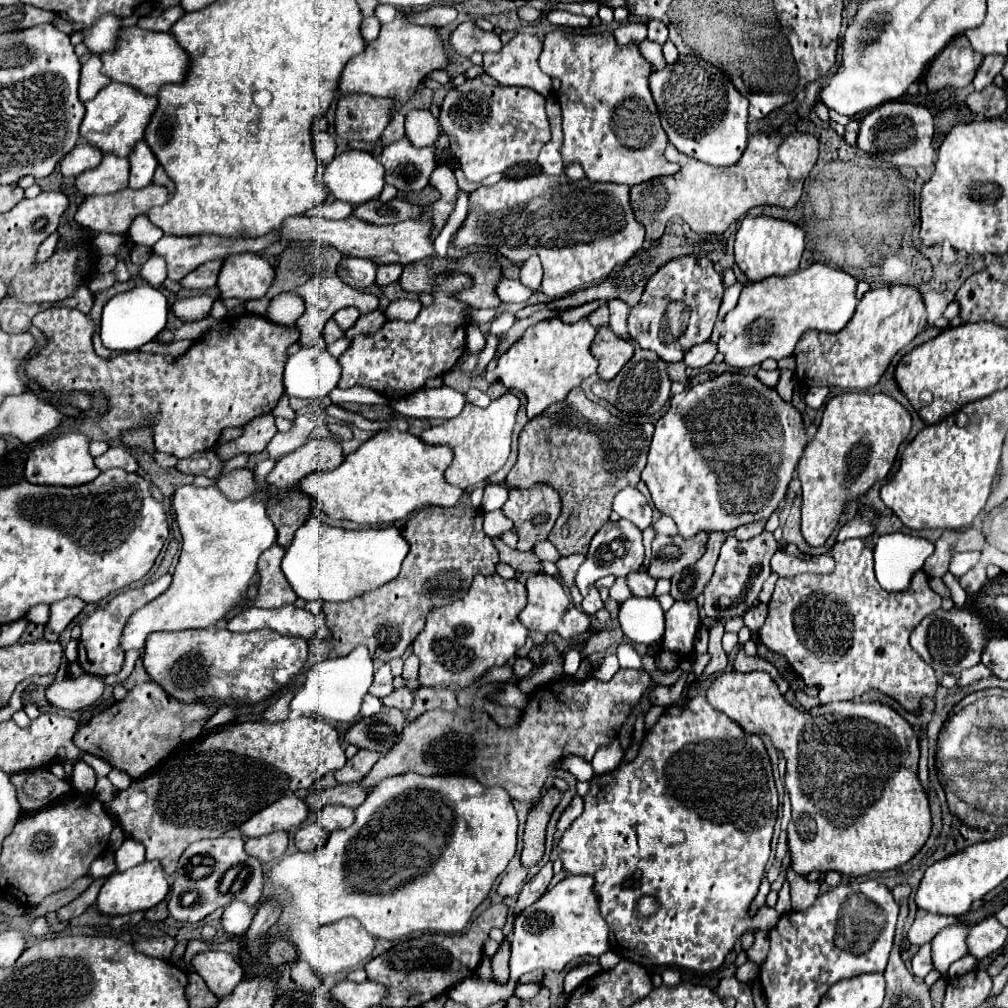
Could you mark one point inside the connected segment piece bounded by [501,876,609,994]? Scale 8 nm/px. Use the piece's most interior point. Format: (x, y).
(564, 924)

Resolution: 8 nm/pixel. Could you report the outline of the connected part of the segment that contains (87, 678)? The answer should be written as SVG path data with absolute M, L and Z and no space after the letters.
M83 674L77 678L65 678L61 682L53 682L47 688L47 700L67 712L81 710L89 704L93 704L103 694L103 678Z

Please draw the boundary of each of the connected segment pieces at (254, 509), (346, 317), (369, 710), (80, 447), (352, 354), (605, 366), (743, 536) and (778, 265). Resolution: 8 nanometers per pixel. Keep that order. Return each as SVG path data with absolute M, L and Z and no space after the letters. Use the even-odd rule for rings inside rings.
M181 486L173 494L173 510L183 534L179 564L173 572L171 586L135 610L123 628L121 648L125 652L137 650L143 654L145 640L157 630L189 630L209 628L225 618L229 610L239 606L249 592L257 574L259 556L277 542L277 528L265 510L265 504L255 498L227 500L217 488Z
M343 308L343 310L335 312L335 316L333 316L333 320L335 320L343 330L351 328L357 318L359 318L359 312L357 312L355 308Z
M367 694L365 696L365 700L363 700L363 708L361 708L361 716L365 718L365 716L373 716L373 714L377 714L379 710L381 710L381 700L379 698L375 698L375 696L371 696L371 694Z
M63 432L57 438L37 444L25 464L25 480L33 484L55 484L55 486L79 486L95 480L101 470L95 466L95 458L89 452L89 438L83 432Z
M451 274L445 276L445 280L441 278L439 288L433 294L435 302L429 308L423 308L413 322L389 320L377 334L371 336L373 352L365 352L365 336L357 336L339 356L339 364L343 368L339 388L367 386L381 392L389 400L397 400L421 390L427 378L449 372L465 350L465 314L469 312L469 306L455 300L455 292L459 292L463 286L471 286L471 280L467 280L463 274Z
M601 328L591 344L591 354L597 358L597 376L603 380L613 380L617 372L631 360L633 346L617 338L609 328Z
M761 520L761 522L757 522L757 524L745 524L745 526L741 526L741 528L735 530L735 536L737 536L739 540L749 540L749 538L761 534L763 528L765 528L765 520Z
M745 216L735 234L735 262L749 280L765 280L769 276L787 276L799 268L805 250L805 232L787 222L771 216Z

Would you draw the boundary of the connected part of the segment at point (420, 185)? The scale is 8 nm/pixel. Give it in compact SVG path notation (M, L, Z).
M407 136L387 144L379 154L379 162L385 168L385 184L403 192L423 190L429 184L431 172L437 168L435 148L417 148Z

